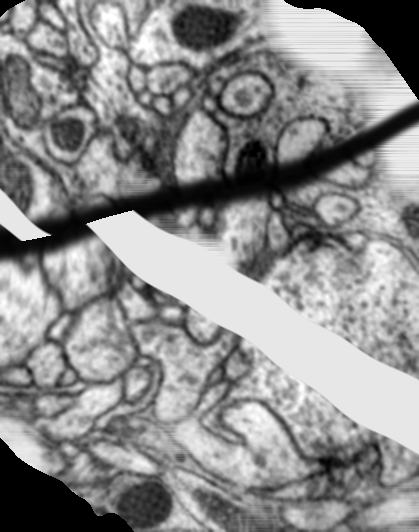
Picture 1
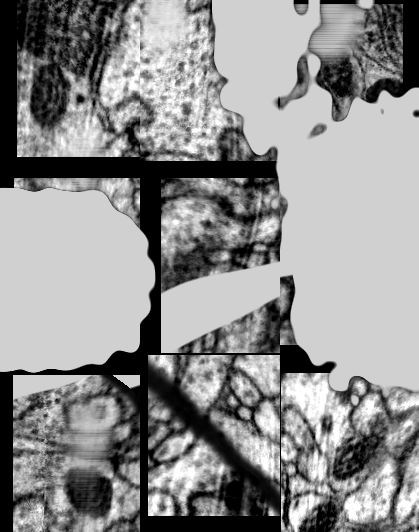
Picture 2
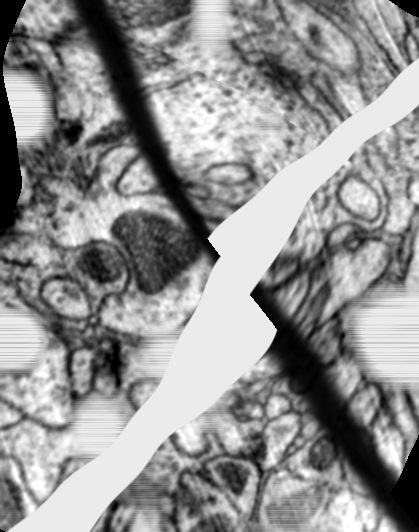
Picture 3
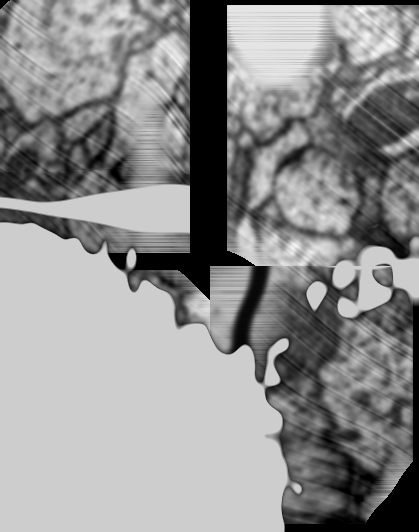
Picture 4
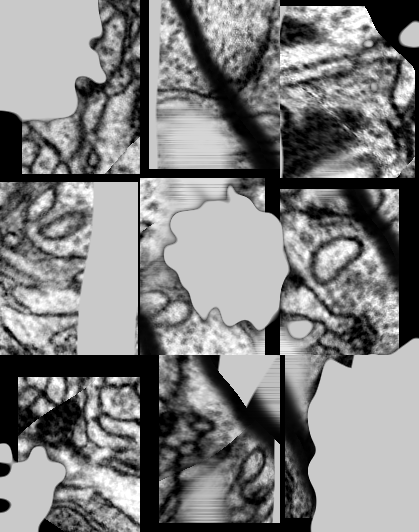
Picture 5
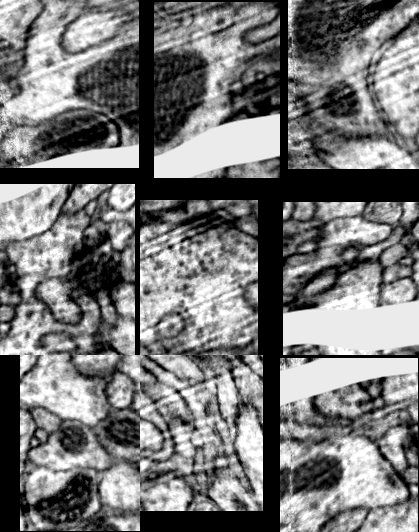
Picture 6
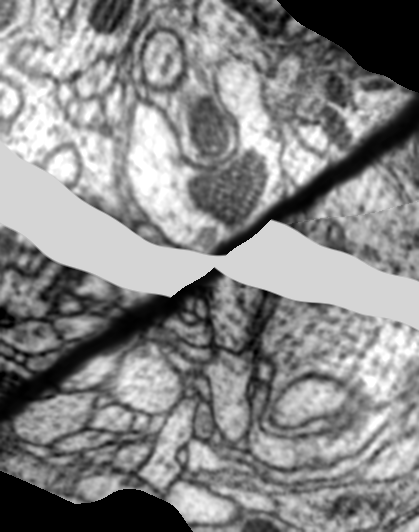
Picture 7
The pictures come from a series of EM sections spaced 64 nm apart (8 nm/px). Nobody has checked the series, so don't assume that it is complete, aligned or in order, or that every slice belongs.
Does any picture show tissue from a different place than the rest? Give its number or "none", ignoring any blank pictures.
4

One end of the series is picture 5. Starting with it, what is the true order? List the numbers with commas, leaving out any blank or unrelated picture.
5, 6, 3, 7, 1, 2

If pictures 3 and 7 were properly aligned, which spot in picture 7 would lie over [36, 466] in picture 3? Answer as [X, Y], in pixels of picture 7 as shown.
[19, 49]

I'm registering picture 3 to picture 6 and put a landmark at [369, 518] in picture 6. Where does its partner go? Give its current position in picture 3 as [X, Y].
[21, 424]

